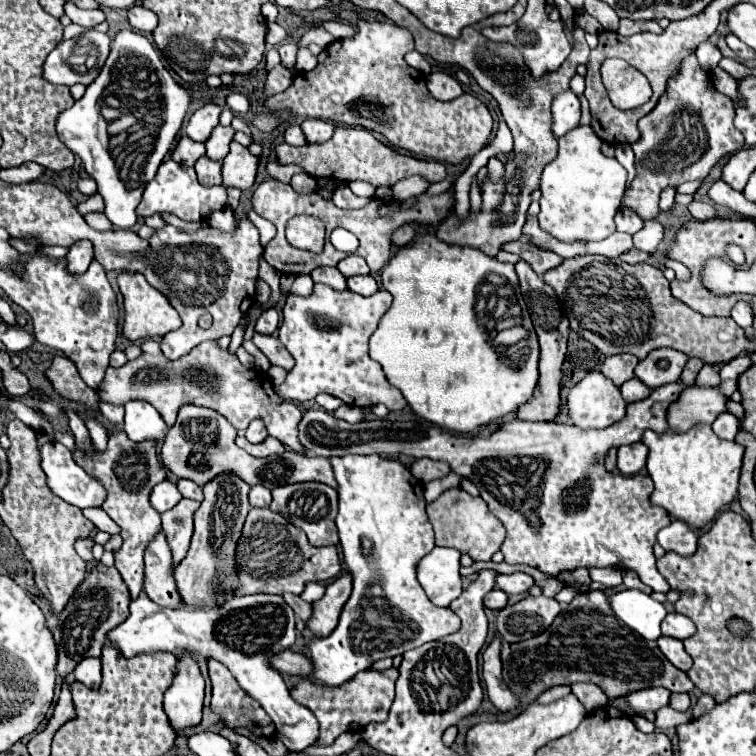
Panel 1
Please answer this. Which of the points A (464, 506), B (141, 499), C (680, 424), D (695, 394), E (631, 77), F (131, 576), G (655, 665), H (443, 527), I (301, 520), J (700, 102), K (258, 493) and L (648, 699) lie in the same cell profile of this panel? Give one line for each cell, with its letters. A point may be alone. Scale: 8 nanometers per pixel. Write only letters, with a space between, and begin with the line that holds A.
A H
B F
C D
E
G
I
J
K
L

